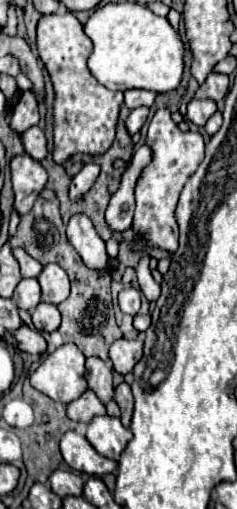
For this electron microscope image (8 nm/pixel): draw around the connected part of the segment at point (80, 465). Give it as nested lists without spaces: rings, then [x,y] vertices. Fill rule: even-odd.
[[[67,431],[61,437],[59,447],[61,447],[61,455],[63,455],[65,463],[75,471],[101,477],[101,475],[113,473],[117,469],[117,461],[99,455],[93,449],[93,445],[87,441],[87,437],[79,435],[75,431]]]

